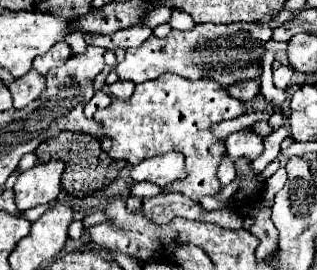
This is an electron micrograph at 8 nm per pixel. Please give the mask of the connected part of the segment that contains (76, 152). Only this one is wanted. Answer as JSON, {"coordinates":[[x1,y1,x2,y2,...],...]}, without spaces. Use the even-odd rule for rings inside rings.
{"coordinates":[[62,131,60,135,44,141,38,145,36,149,38,159,44,161,52,161,52,159,60,159,66,163,66,169,62,173,62,187,66,189,66,193,70,195,90,195,102,187,106,187,110,181,114,181,118,177,118,173,128,165,126,161,114,161,106,151,102,151,100,141,92,135,82,135,82,133,70,133,70,131]]}

